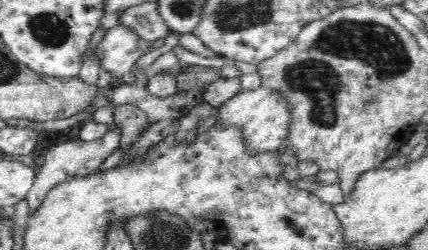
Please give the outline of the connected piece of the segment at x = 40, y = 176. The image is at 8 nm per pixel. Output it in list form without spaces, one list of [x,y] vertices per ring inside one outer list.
[[[112,125],[110,130],[100,140],[86,142],[85,140],[78,139],[46,146],[44,154],[42,154],[44,164],[40,165],[39,170],[35,172],[33,185],[27,192],[26,200],[29,202],[29,215],[41,205],[48,191],[54,188],[56,184],[72,180],[72,178],[82,178],[94,172],[104,162],[108,154],[118,150],[120,139],[119,128]]]

